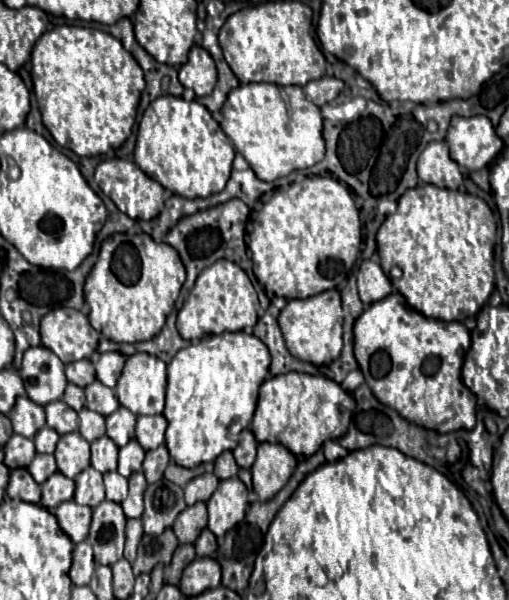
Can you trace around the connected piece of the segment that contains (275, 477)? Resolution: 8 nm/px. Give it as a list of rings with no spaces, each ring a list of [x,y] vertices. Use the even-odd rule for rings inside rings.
[[[258,444],[258,456],[252,466],[252,482],[254,492],[258,494],[260,502],[272,500],[290,480],[296,468],[294,454],[284,448],[282,444]]]

